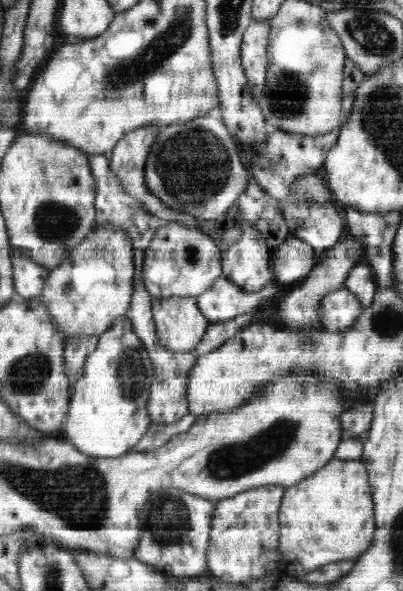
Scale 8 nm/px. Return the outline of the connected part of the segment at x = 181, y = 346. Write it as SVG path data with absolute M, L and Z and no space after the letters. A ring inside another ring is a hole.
M195 296L153 298L152 315L159 344L173 352L191 352L211 324L199 310Z

